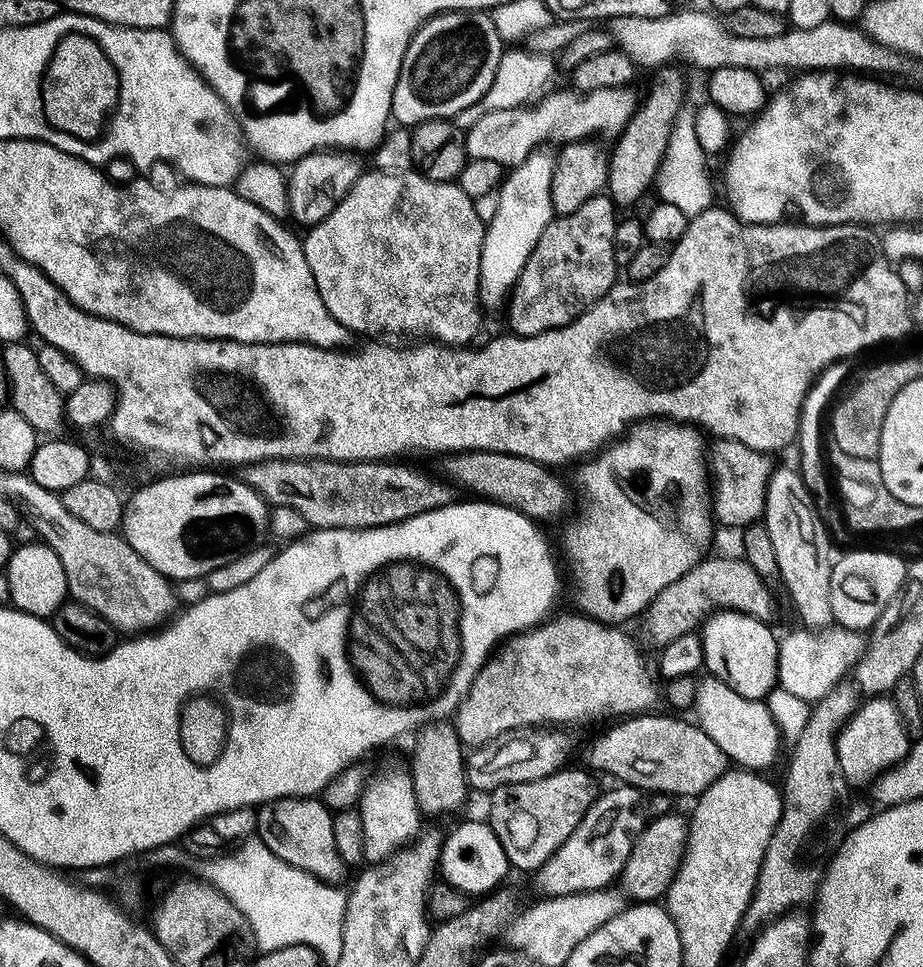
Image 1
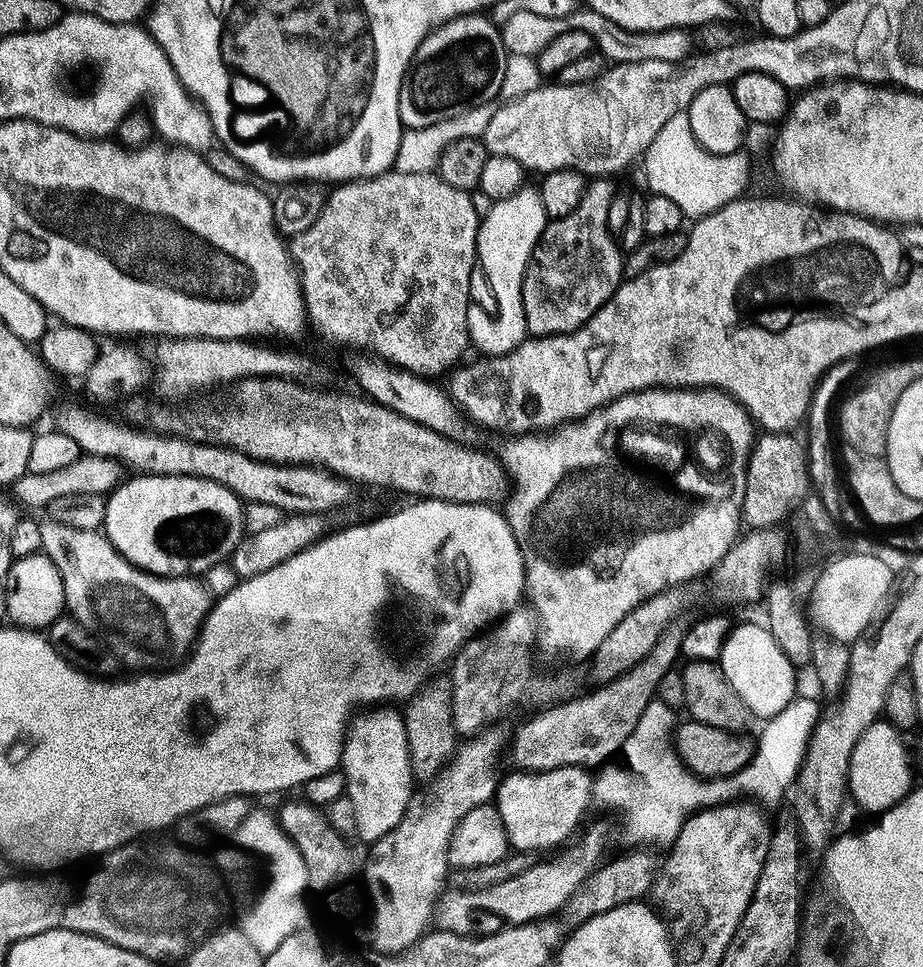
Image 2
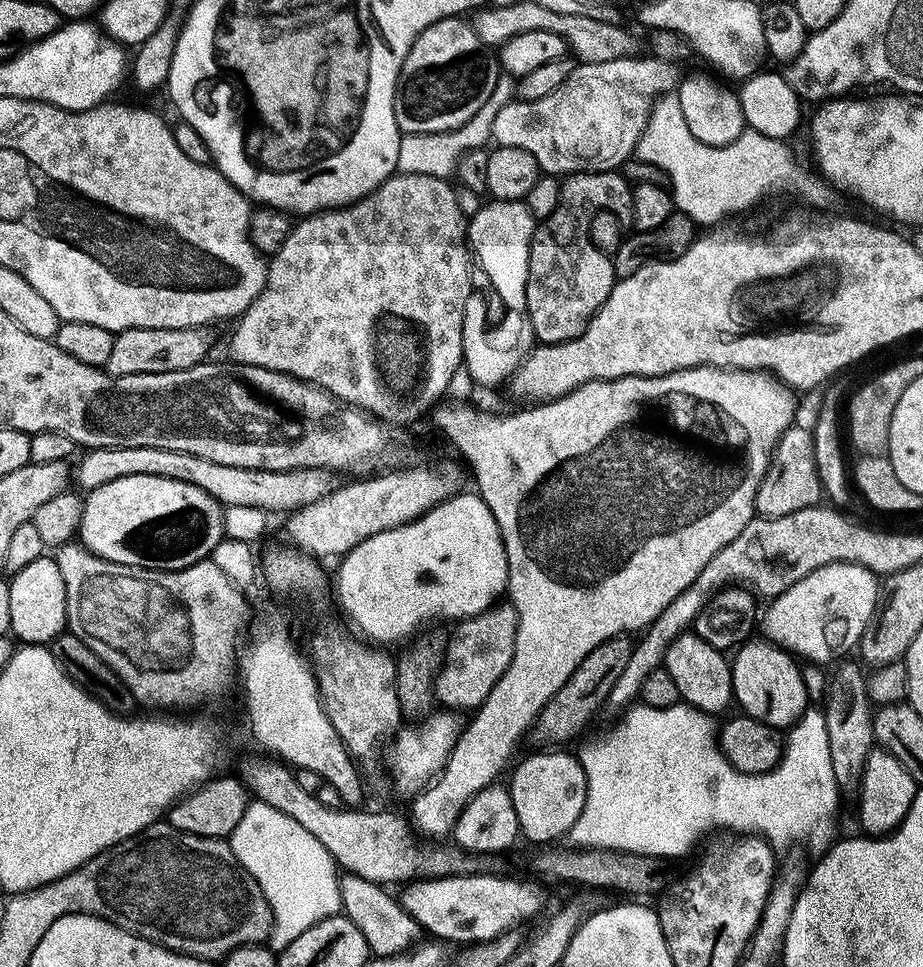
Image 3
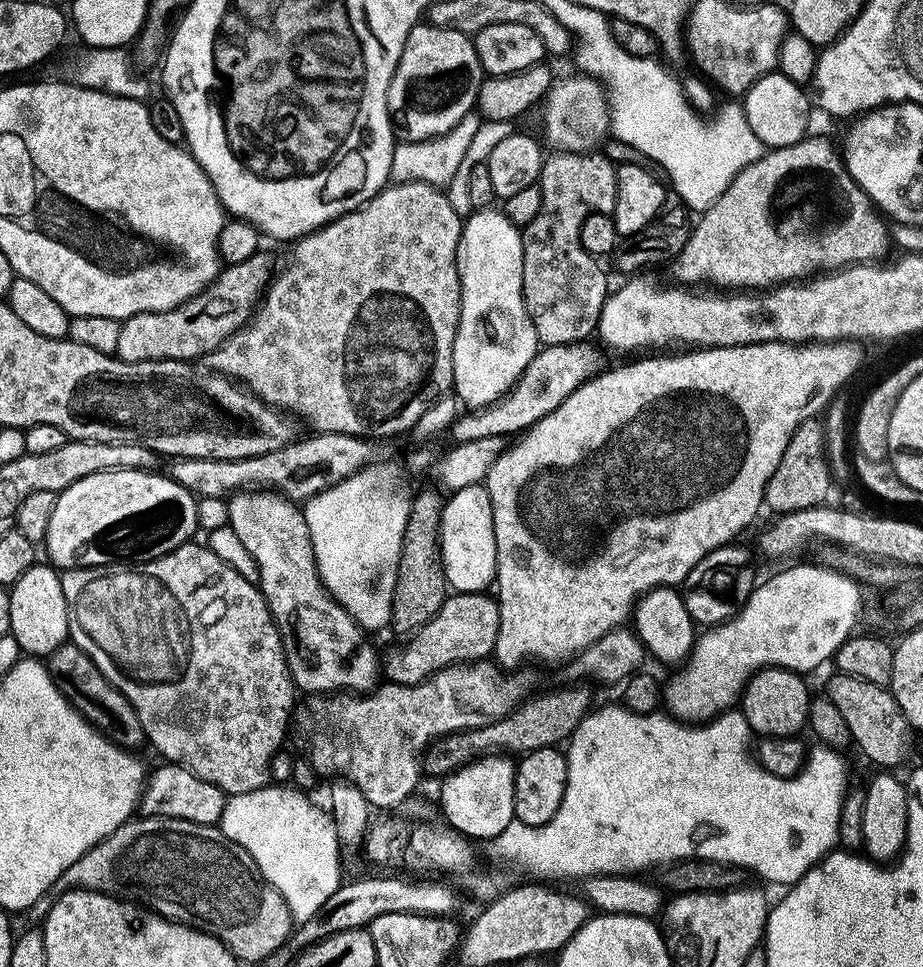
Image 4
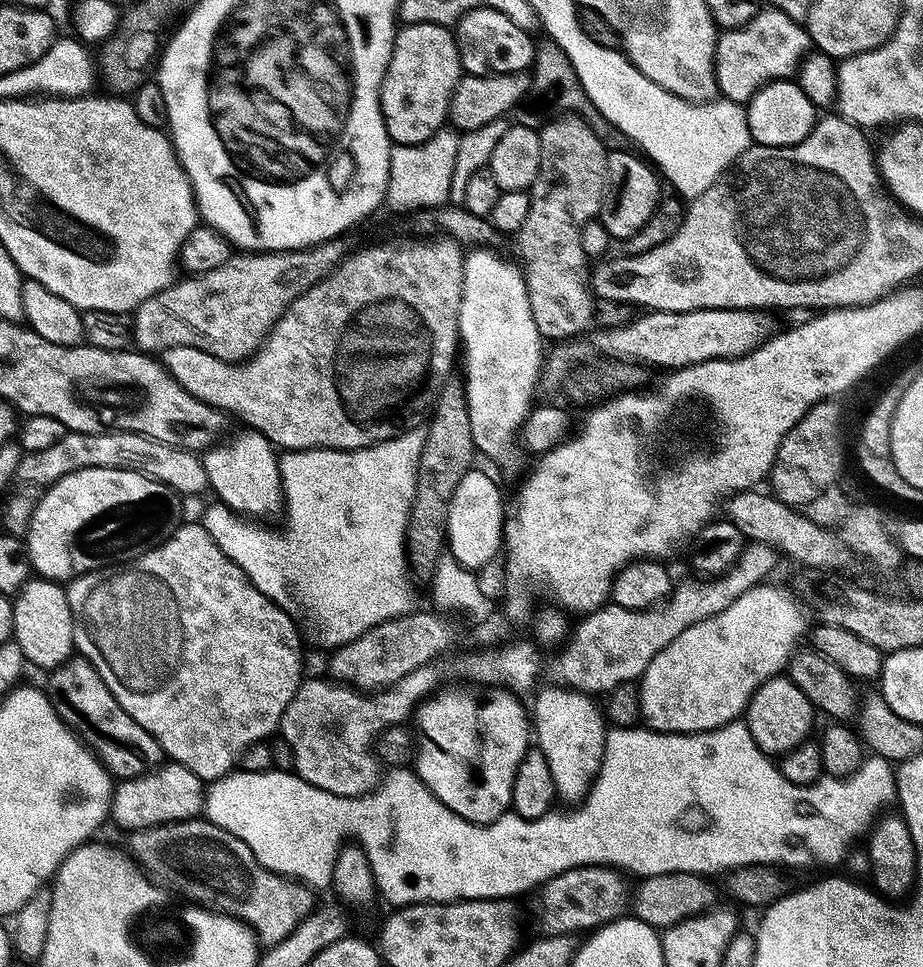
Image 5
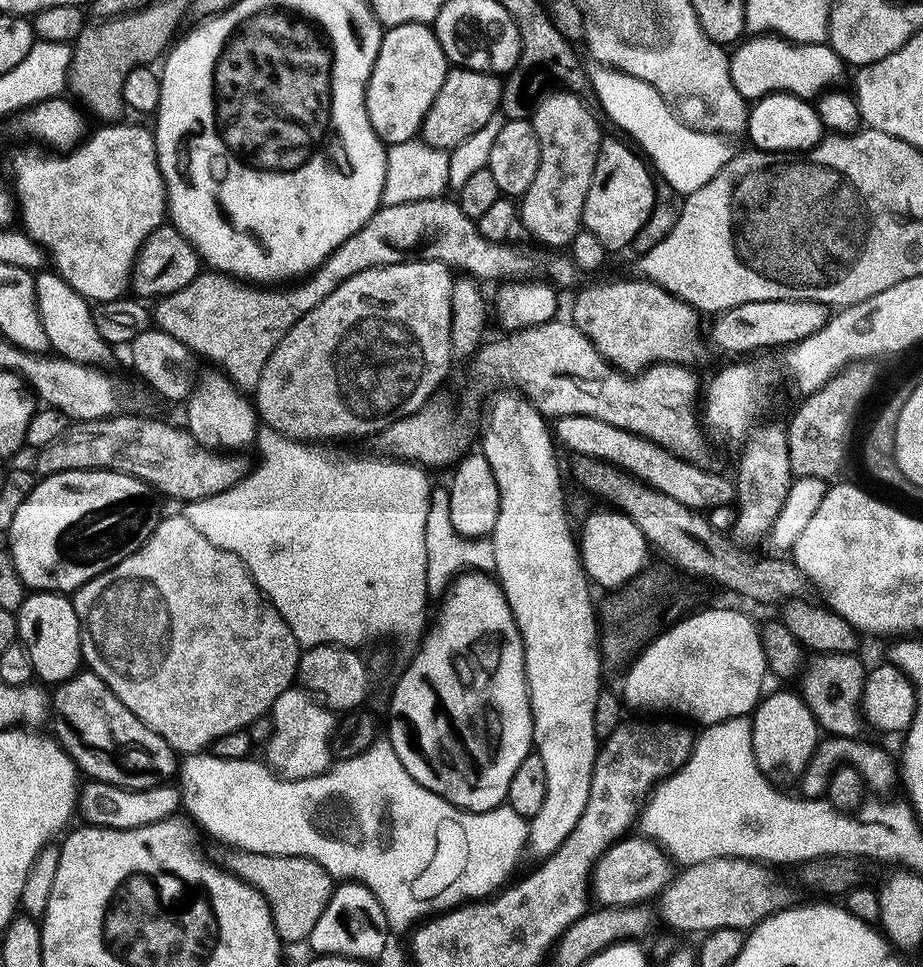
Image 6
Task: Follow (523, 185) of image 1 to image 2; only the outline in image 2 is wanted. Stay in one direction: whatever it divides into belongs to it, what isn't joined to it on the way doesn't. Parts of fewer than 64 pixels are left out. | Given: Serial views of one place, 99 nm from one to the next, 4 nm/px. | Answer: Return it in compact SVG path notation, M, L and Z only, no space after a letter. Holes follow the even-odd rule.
M525 186L519 188L510 198L497 200L491 205L492 208L487 213L483 213L476 239L476 259L478 261L479 271L484 271L484 276L488 279L488 288L492 291L492 296L496 299L496 316L491 316L484 308L469 307L466 314L468 323L468 338L473 349L477 348L477 353L489 356L507 356L508 353L523 344L528 336L528 327L524 317L524 303L522 302L522 286L524 285L524 275L528 259L532 256L534 246L542 234L544 225L548 223L549 218L546 210L542 210L542 200L539 191L535 187Z

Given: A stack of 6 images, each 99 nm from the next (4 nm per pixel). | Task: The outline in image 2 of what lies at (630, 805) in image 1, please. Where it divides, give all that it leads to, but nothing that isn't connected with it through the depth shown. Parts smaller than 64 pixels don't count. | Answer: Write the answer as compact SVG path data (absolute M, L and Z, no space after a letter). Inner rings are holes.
M600 820L588 829L577 844L569 843L568 850L554 860L541 859L532 869L516 878L509 878L488 889L473 892L445 891L434 913L439 927L459 936L489 936L513 924L531 924L534 920L552 918L563 909L567 900L587 883L590 876L605 863L608 851L618 836L618 828Z

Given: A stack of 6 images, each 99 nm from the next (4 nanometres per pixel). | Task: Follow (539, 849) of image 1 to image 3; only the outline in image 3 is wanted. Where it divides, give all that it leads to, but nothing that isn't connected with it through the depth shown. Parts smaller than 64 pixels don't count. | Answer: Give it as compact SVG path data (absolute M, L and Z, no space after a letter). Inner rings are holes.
M536 750L516 769L513 767L512 781L506 784L514 802L514 814L518 814L520 836L533 840L536 846L548 846L567 837L568 831L578 822L578 814L586 800L588 779L579 759L566 750Z

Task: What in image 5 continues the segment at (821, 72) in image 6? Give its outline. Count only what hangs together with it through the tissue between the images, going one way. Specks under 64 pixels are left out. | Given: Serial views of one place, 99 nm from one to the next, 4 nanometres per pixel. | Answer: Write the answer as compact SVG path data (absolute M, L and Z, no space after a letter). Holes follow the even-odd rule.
M773 6L765 7L746 26L729 28L716 37L716 87L725 100L744 106L758 89L772 80L795 77L798 65L813 51L807 27L801 21L788 17Z

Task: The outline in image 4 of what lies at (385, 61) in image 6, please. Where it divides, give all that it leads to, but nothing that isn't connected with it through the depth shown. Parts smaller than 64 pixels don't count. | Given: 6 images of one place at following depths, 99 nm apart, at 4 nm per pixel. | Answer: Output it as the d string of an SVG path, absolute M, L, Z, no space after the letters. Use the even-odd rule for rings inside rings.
M415 24L406 38L402 58L394 70L394 78L388 87L388 115L392 117L392 131L400 140L422 142L446 134L477 107L480 88L486 79L482 62L478 62L478 50L473 37L466 32L439 28L437 24Z

